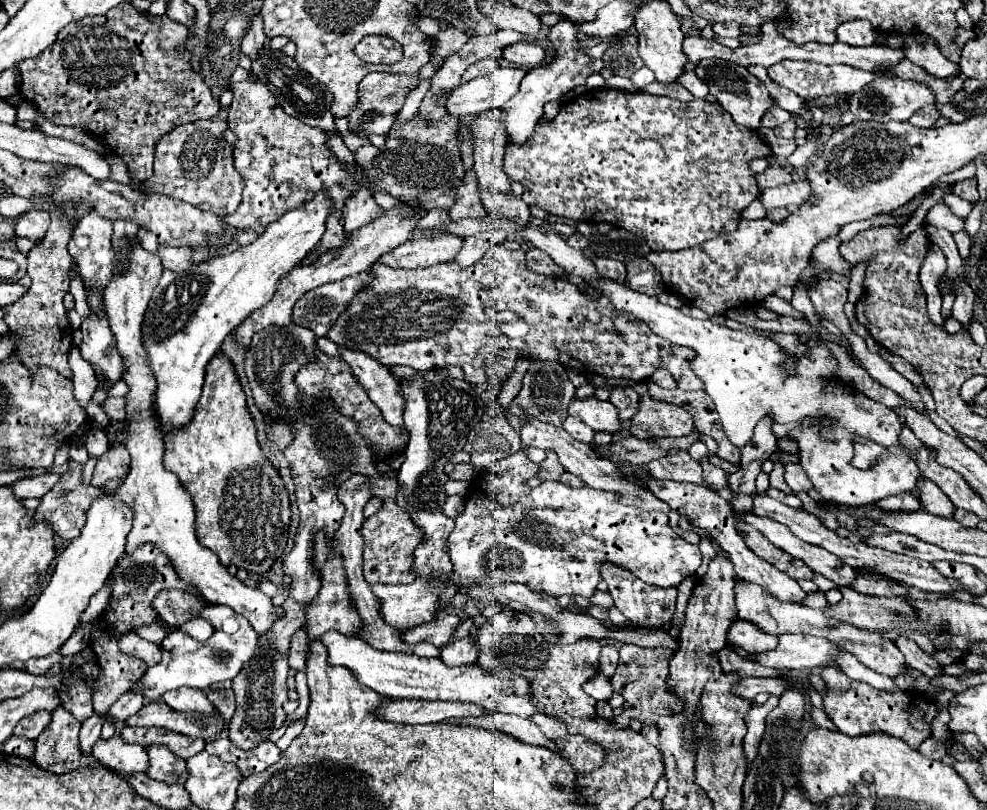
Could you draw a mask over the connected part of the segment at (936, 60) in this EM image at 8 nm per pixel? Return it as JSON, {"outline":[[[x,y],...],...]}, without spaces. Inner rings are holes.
{"outline":[[[907,35],[903,51],[905,51],[905,57],[909,57],[909,61],[921,65],[923,69],[927,69],[935,77],[945,79],[945,77],[959,77],[961,75],[959,65],[945,59],[945,55],[933,43],[919,45],[919,43],[915,43],[915,39],[911,35]]]}

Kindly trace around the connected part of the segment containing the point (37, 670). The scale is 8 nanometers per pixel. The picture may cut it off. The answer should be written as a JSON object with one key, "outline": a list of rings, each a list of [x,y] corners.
{"outline":[[[57,651],[57,653],[53,653],[53,655],[49,655],[49,657],[39,657],[39,659],[29,659],[29,661],[25,661],[25,669],[29,671],[29,673],[35,673],[35,675],[43,675],[43,673],[47,673],[47,671],[51,671],[57,663],[61,663],[61,659],[63,659],[63,655]]]}

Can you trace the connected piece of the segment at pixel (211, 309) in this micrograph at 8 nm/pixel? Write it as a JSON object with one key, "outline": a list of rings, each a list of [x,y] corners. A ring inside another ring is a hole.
{"outline":[[[321,191],[305,205],[287,211],[273,225],[267,225],[265,233],[253,243],[229,255],[217,255],[183,273],[163,269],[143,321],[143,345],[157,379],[155,411],[163,429],[183,427],[191,421],[201,397],[207,363],[243,319],[269,303],[277,281],[311,253],[325,233],[329,213],[333,213],[333,199]]]}

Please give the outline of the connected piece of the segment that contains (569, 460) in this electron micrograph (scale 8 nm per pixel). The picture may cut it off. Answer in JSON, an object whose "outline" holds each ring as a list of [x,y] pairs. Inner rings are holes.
{"outline":[[[515,403],[509,405],[509,411],[517,417],[523,417],[527,421],[527,425],[521,429],[521,441],[523,441],[523,447],[537,447],[537,449],[543,449],[543,451],[555,451],[559,455],[559,463],[565,467],[565,471],[581,477],[585,481],[585,485],[589,487],[595,487],[595,489],[605,489],[605,491],[617,491],[621,493],[621,499],[623,503],[629,503],[629,505],[637,505],[637,507],[643,507],[645,511],[663,511],[663,513],[669,513],[669,505],[665,505],[665,501],[657,501],[657,497],[653,497],[649,491],[641,489],[641,487],[635,487],[633,483],[627,483],[623,481],[623,475],[615,469],[615,465],[597,455],[597,451],[593,451],[587,443],[583,441],[577,441],[573,439],[567,431],[563,429],[555,429],[553,425],[549,423],[541,423],[541,421],[535,421],[531,417],[527,417]]]}

